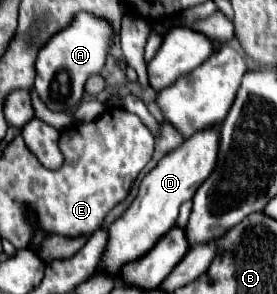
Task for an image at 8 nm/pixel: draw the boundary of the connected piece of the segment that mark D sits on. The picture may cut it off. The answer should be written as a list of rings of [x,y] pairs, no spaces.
[[[219,126],[199,130],[187,138],[179,148],[165,154],[159,164],[141,180],[139,194],[133,204],[109,226],[107,252],[101,258],[99,268],[117,276],[121,266],[133,258],[141,258],[167,230],[171,230],[179,216],[179,206],[193,198],[195,190],[209,178],[217,164],[219,154]]]

